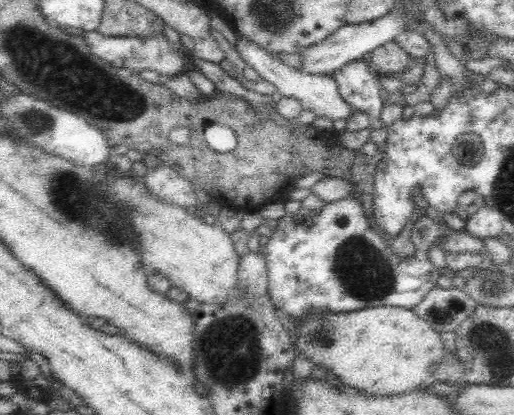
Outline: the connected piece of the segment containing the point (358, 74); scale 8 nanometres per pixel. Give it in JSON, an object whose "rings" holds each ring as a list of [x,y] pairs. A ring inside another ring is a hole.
{"rings":[[[364,59],[350,61],[348,65],[329,75],[336,80],[338,90],[346,103],[368,115],[370,120],[368,128],[384,129],[385,126],[380,120],[383,105],[381,84],[374,75],[370,63]]]}

